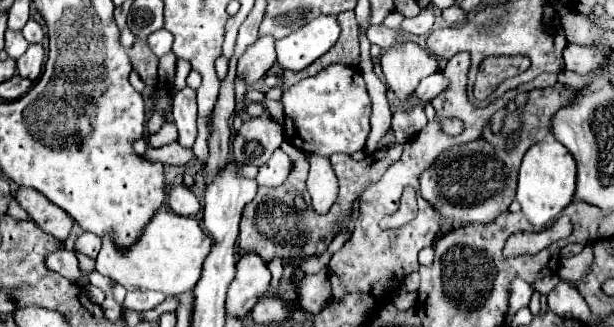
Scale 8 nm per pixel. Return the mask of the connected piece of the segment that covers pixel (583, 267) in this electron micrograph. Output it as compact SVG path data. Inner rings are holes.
M587 245L579 255L569 257L569 259L561 259L559 277L565 281L579 281L585 277L591 261L593 261L593 253L591 253L591 245Z

